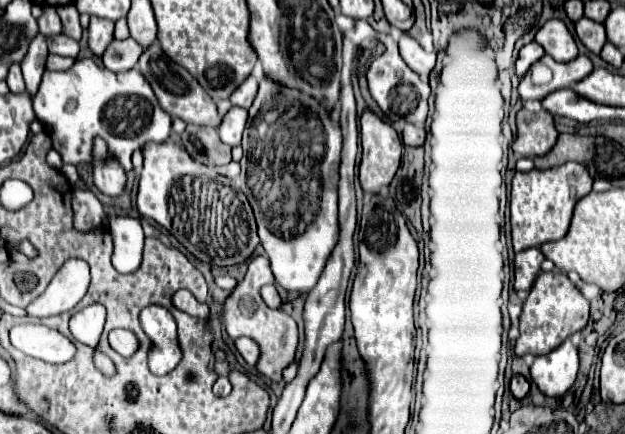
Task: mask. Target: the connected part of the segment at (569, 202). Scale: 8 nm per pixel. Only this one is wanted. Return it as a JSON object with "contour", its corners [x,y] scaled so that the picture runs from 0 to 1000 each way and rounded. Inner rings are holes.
{"contour":[[[904,376],[885,389],[853,389],[843,399],[827,394],[818,431],[818,537],[824,583],[866,569],[875,555],[904,546],[920,468],[946,440],[949,412],[926,376]]]}

